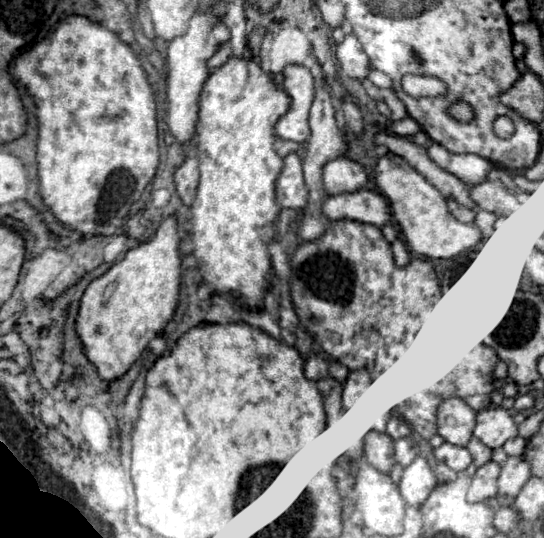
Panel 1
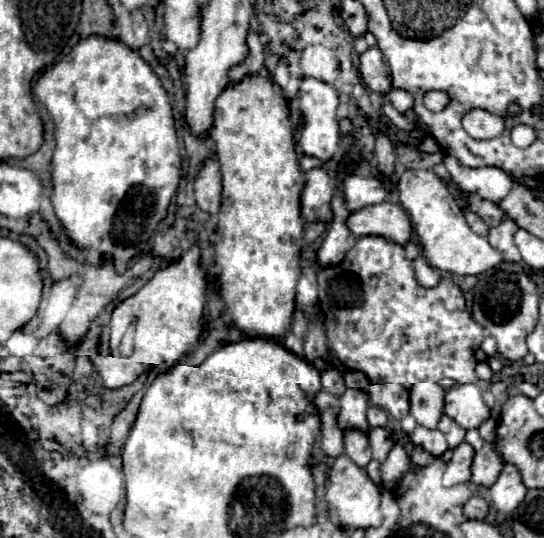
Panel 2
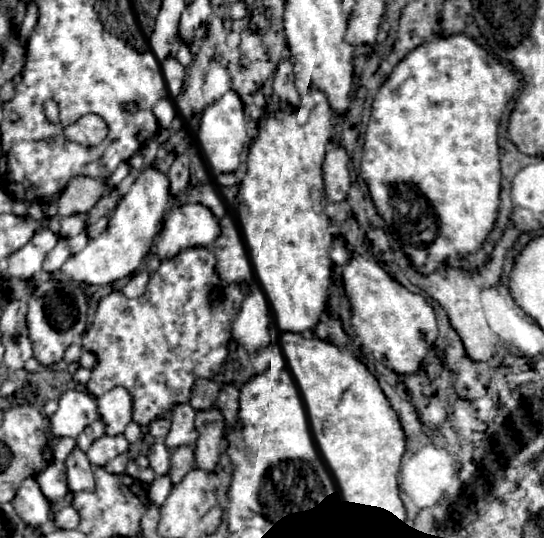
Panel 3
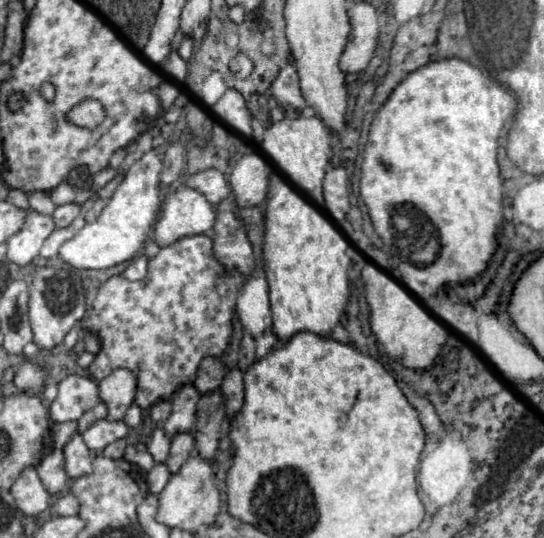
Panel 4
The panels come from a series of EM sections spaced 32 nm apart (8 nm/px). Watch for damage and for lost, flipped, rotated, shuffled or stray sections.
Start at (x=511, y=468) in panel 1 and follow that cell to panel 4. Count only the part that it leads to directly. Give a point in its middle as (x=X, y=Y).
(x=51, y=471)

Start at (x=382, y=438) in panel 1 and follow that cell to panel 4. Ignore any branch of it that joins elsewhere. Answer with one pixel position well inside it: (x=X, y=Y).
(x=182, y=446)

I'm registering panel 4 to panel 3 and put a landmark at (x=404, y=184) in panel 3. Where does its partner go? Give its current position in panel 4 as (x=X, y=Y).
(x=404, y=202)

